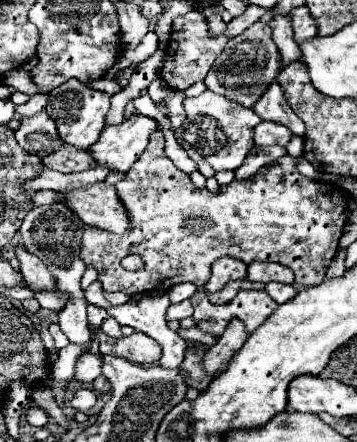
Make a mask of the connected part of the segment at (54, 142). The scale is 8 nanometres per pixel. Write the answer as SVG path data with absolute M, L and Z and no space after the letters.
M38 112L32 118L22 118L20 128L16 130L18 144L38 158L62 148L62 138L58 138L58 130L46 112Z

